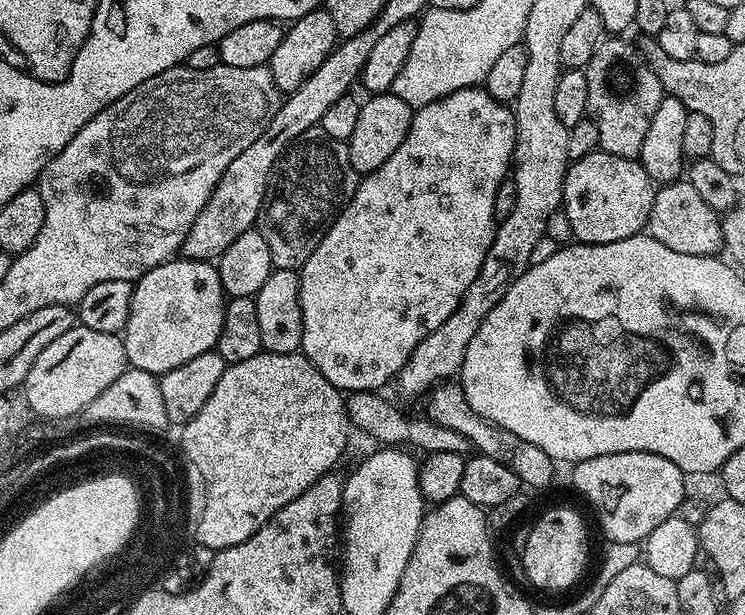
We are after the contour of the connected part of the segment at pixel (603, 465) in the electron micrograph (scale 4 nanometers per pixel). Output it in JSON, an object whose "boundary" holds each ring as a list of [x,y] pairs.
{"boundary":[[[623,452],[622,454],[606,454],[598,458],[581,460],[572,472],[572,484],[592,503],[596,516],[600,519],[600,528],[607,539],[614,543],[644,542],[651,531],[665,520],[677,515],[680,503],[686,498],[684,480],[686,474],[674,462],[649,452]]]}

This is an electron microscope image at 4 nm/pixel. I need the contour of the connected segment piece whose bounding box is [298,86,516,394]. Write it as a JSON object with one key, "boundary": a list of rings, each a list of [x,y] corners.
{"boundary":[[[483,86],[454,90],[454,94],[446,94],[446,98],[438,98],[426,106],[415,109],[412,113],[410,130],[406,138],[402,138],[402,146],[378,166],[378,170],[367,173],[357,183],[354,194],[349,196],[344,207],[336,216],[336,221],[326,229],[324,236],[314,246],[314,254],[306,258],[300,269],[300,305],[302,306],[302,354],[313,364],[335,388],[341,393],[349,394],[358,391],[375,392],[383,389],[384,383],[391,381],[402,370],[406,358],[414,354],[414,346],[426,338],[462,302],[466,290],[470,290],[470,282],[478,278],[478,270],[482,270],[482,262],[486,262],[486,250],[490,250],[490,242],[494,242],[497,218],[494,214],[494,194],[498,194],[498,186],[509,179],[512,166],[512,155],[516,149],[516,113],[509,105],[495,100],[488,89]]]}

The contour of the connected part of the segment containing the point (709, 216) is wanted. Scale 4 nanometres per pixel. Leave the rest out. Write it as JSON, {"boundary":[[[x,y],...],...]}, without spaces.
{"boundary":[[[681,178],[657,189],[646,230],[650,236],[670,250],[695,256],[710,256],[717,255],[723,247],[720,222],[719,213],[706,205],[687,179]]]}

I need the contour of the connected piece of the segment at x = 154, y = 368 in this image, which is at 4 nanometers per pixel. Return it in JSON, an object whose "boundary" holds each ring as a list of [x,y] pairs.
{"boundary":[[[173,258],[149,270],[135,281],[130,302],[130,318],[122,333],[124,353],[131,367],[146,370],[154,377],[165,376],[170,370],[198,358],[198,354],[213,351],[222,334],[222,318],[226,293],[220,281],[220,269],[206,260]]]}

